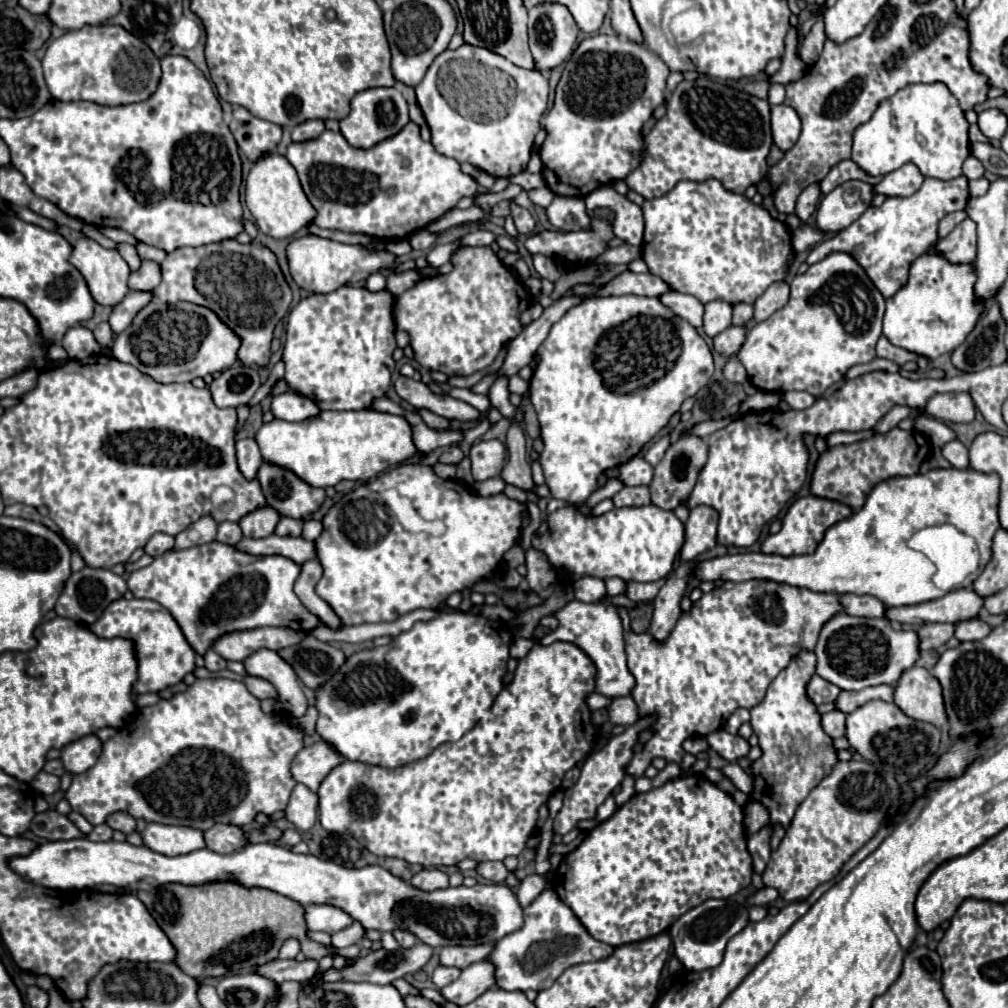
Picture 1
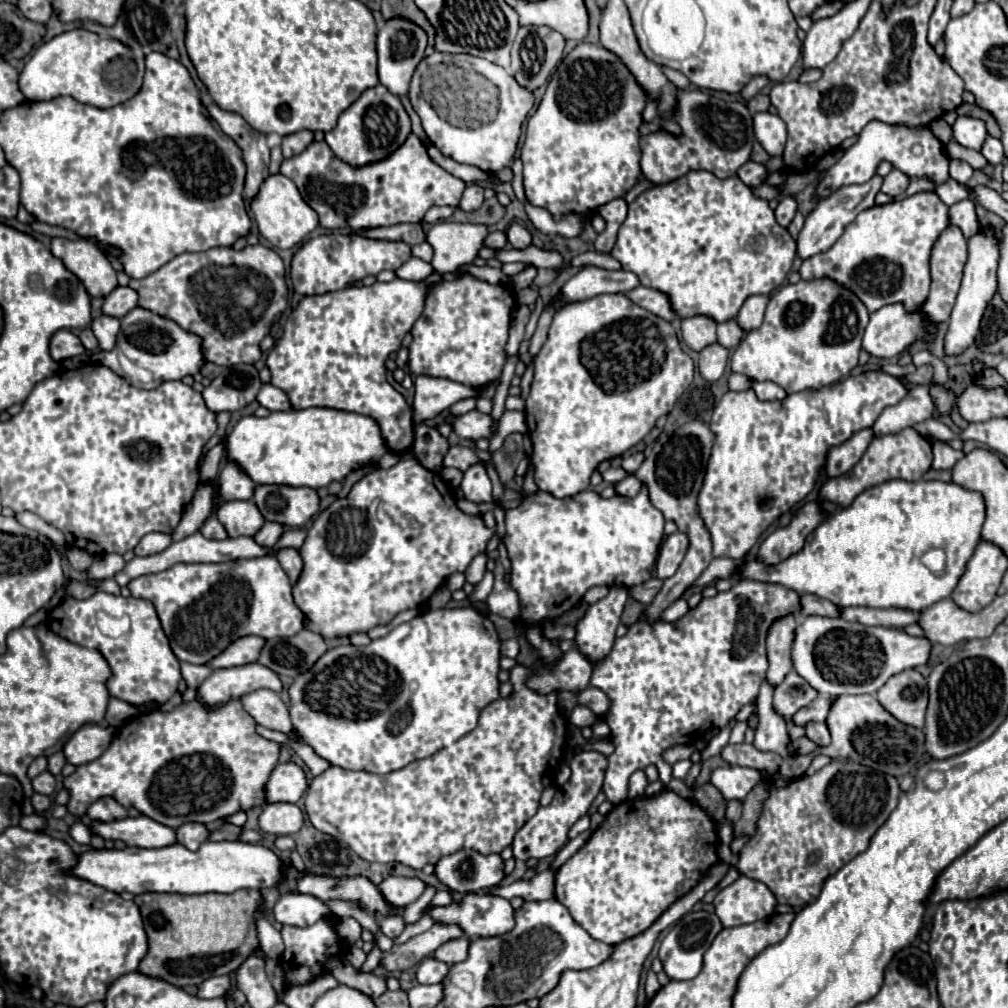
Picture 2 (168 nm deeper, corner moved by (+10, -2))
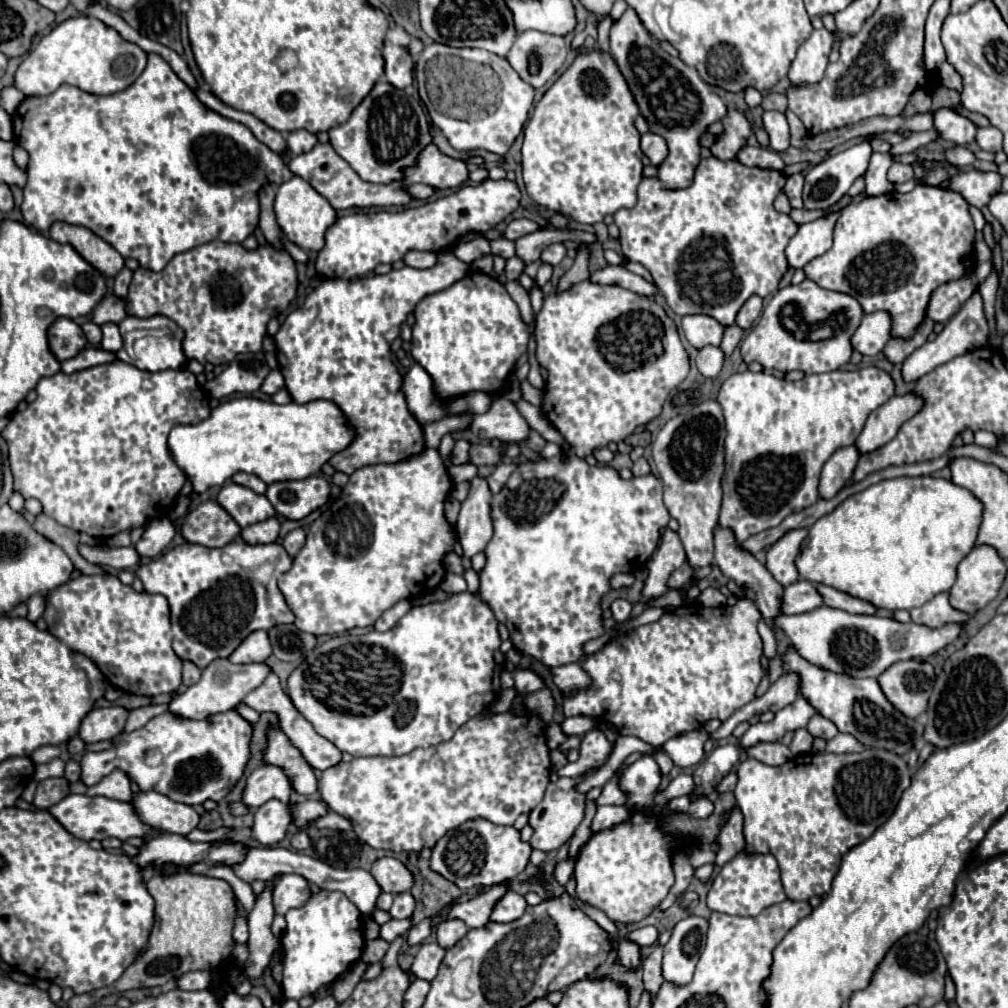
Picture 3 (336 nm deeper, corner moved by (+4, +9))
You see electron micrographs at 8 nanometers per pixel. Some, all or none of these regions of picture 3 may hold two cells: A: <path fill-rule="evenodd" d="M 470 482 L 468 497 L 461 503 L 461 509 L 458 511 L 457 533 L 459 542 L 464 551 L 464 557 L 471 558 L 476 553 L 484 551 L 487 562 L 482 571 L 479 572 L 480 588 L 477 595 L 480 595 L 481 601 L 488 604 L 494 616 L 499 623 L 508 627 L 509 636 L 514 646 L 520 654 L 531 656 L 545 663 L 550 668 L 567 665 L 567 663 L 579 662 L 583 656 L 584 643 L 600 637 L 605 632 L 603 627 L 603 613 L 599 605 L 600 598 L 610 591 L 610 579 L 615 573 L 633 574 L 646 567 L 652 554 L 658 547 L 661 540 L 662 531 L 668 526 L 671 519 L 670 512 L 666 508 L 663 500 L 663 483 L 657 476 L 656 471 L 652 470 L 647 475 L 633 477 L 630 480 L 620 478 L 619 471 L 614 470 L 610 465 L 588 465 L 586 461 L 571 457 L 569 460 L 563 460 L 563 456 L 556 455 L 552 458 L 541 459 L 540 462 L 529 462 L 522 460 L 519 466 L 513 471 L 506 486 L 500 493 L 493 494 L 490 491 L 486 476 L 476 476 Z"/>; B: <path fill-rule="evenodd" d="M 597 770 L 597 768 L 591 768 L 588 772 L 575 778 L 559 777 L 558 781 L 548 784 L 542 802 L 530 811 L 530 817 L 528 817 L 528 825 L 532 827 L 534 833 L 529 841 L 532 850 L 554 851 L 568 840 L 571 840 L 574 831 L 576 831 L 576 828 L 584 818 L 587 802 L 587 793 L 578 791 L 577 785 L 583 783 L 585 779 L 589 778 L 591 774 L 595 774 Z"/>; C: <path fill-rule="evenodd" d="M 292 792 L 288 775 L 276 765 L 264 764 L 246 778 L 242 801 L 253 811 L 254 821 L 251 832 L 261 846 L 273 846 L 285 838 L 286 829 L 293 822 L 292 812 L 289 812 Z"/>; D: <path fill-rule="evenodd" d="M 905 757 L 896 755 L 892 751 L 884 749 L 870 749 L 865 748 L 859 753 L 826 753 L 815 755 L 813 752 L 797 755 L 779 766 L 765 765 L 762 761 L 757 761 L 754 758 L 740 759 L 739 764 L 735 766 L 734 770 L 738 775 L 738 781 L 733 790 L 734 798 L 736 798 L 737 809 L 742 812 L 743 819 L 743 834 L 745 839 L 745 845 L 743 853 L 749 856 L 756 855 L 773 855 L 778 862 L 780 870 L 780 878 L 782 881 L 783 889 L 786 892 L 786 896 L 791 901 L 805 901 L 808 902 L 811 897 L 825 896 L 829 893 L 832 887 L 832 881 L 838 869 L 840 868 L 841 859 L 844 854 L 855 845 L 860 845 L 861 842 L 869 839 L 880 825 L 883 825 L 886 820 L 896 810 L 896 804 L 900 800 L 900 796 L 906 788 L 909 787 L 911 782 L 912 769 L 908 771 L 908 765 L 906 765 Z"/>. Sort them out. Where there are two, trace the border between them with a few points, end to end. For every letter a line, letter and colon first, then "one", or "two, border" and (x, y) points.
A: two, border (493, 494), (490, 504), (492, 533), (484, 551)
B: one
C: two, border (288, 803), (278, 799), (271, 799), (253, 811)
D: one

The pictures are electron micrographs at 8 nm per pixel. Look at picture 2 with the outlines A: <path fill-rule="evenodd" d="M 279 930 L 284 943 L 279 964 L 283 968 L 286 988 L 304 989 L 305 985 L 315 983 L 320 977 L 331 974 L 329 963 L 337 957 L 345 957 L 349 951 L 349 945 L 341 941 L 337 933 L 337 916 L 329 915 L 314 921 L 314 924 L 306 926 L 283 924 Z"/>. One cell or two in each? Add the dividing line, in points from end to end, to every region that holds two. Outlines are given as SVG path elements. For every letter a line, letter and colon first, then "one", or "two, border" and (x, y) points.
A: one

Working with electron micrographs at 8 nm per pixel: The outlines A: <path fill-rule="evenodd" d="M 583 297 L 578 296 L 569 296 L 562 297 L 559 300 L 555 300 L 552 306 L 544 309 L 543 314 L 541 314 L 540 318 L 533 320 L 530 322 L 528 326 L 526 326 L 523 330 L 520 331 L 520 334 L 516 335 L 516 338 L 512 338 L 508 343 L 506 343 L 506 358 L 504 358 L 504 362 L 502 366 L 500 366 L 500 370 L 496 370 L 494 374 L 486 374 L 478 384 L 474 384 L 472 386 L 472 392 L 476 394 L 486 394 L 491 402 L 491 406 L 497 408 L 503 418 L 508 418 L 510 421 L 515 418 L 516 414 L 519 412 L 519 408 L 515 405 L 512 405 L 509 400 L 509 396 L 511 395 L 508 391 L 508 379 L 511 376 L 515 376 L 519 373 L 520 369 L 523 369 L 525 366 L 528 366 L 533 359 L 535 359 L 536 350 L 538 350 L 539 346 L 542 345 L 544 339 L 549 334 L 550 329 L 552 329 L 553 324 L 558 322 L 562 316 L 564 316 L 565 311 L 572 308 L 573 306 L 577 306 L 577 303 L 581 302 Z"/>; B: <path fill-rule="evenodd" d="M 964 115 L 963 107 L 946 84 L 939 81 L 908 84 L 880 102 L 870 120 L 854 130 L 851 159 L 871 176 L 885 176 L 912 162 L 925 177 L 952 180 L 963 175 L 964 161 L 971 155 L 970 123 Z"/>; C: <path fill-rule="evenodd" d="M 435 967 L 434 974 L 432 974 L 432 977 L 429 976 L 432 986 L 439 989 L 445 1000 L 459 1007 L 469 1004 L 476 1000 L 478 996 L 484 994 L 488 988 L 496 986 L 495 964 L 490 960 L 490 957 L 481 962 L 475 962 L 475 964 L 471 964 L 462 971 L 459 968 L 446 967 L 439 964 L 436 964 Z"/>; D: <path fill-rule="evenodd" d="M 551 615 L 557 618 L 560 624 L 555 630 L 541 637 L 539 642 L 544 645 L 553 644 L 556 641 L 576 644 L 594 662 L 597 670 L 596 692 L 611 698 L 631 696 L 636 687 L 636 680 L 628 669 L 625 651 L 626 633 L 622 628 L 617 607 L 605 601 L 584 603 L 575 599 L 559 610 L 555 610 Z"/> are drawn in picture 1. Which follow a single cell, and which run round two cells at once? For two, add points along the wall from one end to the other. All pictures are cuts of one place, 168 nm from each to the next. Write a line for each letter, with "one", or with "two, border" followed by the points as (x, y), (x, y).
A: two, border (508, 378), (500, 376), (490, 386), (487, 395)
B: one
C: two, border (461, 971), (457, 978), (439, 989)
D: one

